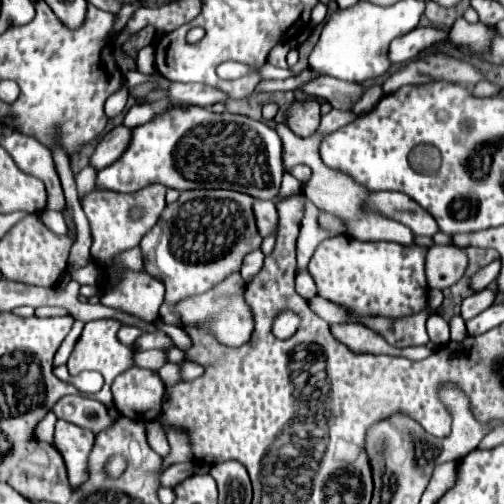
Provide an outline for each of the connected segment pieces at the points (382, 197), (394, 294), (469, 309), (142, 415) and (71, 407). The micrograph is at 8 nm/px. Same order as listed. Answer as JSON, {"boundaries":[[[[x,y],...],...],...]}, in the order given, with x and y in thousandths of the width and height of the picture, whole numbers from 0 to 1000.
{"boundaries":[[[[738,381],[738,401],[742,413],[750,409],[758,421],[766,421],[782,437],[798,437],[825,468],[861,468],[873,460],[865,437],[833,413],[821,397],[813,397],[798,381]]],[[[694,468],[643,476],[623,500],[611,540],[627,556],[631,583],[655,599],[694,611],[702,623],[806,627],[841,615],[845,548],[841,508],[849,492],[829,486],[794,488],[786,480],[714,480]]],[[[960,571],[952,579],[933,583],[929,591],[917,595],[917,631],[933,635],[940,627],[948,627],[956,615],[964,615],[984,591],[984,579],[976,571]]],[[[266,726],[266,734],[254,734],[226,754],[222,782],[226,806],[242,825],[298,837],[321,821],[329,770],[310,734]]],[[[127,786],[111,798],[111,806],[103,810],[103,817],[131,837],[143,837],[159,849],[171,849],[187,861],[218,849],[230,841],[230,829],[218,825],[218,817],[210,813],[210,806],[187,790],[175,786]]]]}

